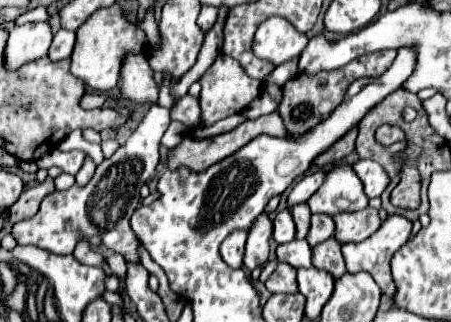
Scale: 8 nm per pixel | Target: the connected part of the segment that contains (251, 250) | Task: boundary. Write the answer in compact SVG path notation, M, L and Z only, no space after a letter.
M260 215L254 227L248 231L246 253L244 253L244 269L254 271L256 267L266 265L268 261L268 241L272 237L272 221L268 215Z

